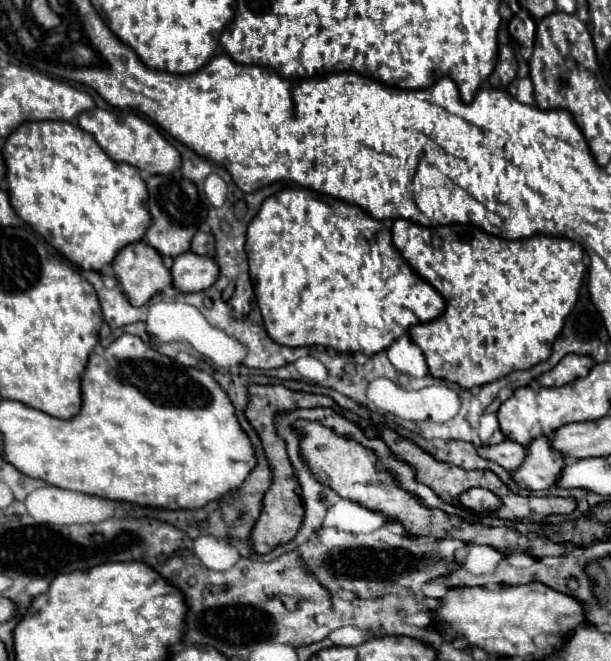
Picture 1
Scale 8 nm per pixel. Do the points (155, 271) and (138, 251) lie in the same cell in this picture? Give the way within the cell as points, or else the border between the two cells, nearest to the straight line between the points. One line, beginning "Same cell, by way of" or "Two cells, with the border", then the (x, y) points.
Same cell, by way of (144, 262)

